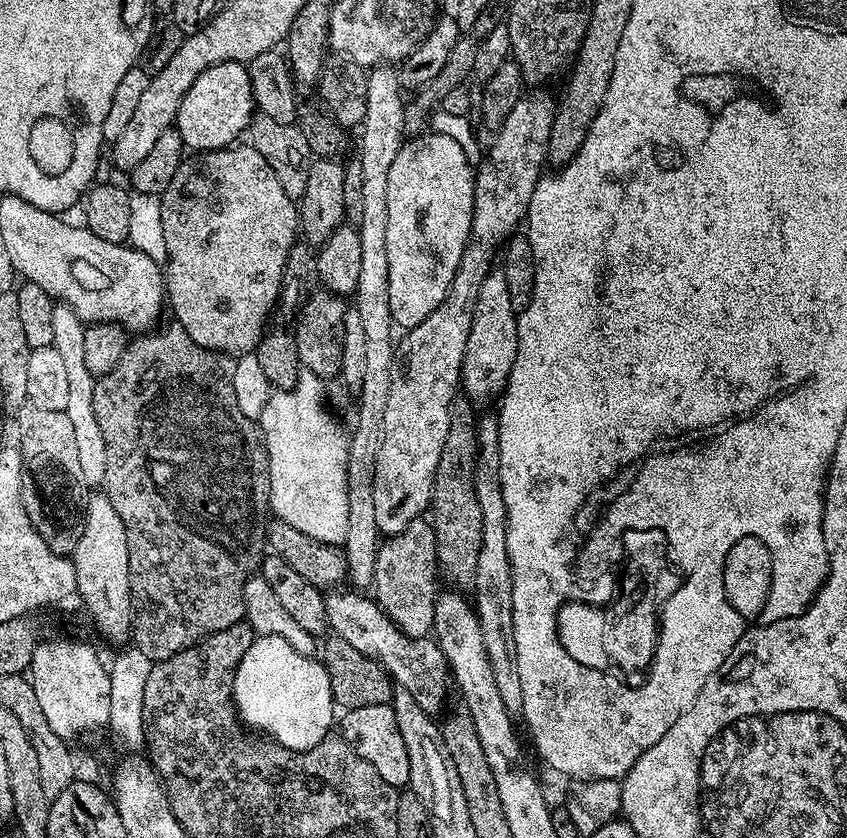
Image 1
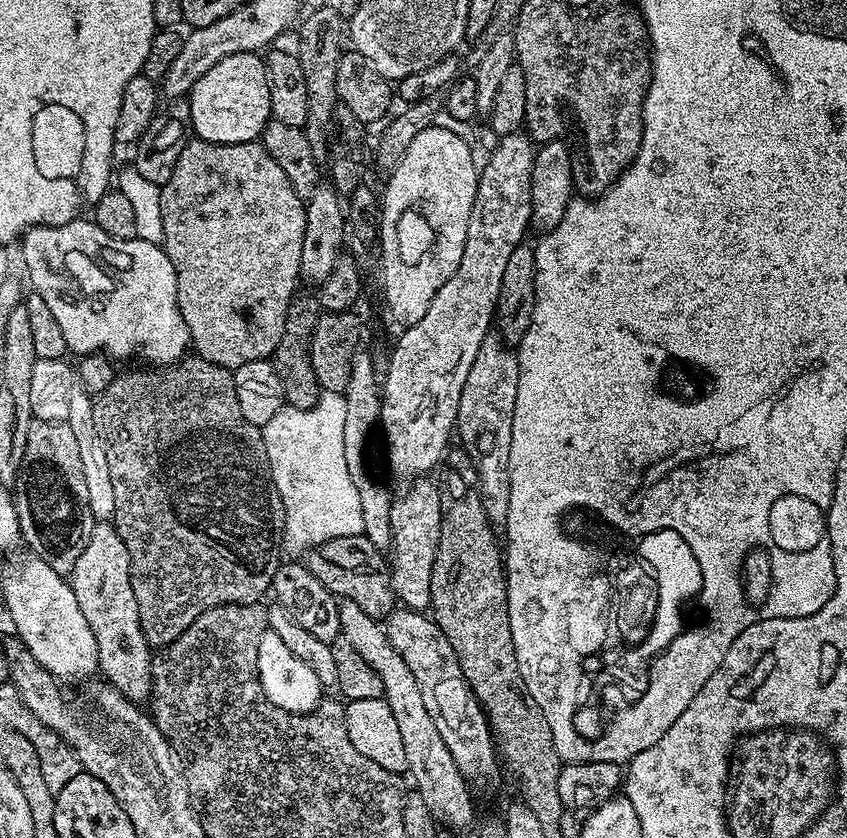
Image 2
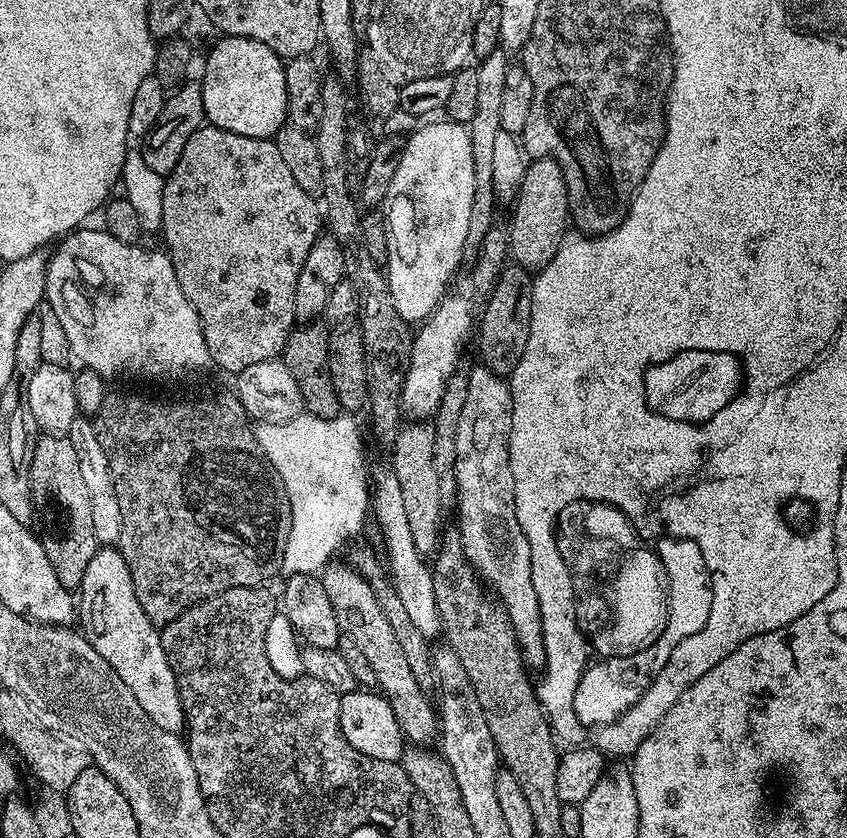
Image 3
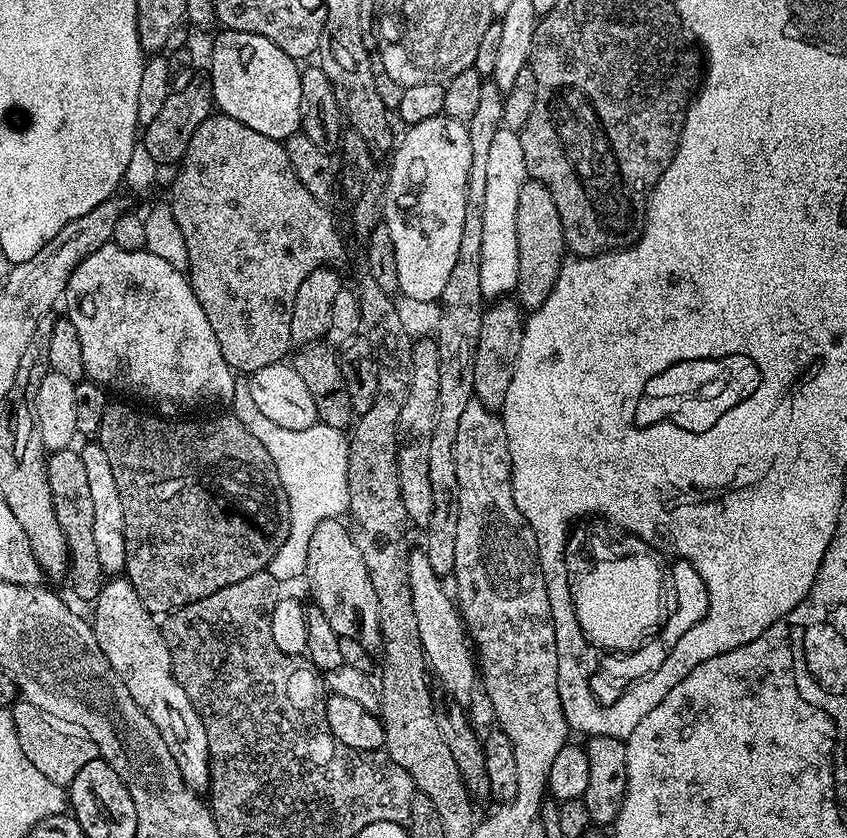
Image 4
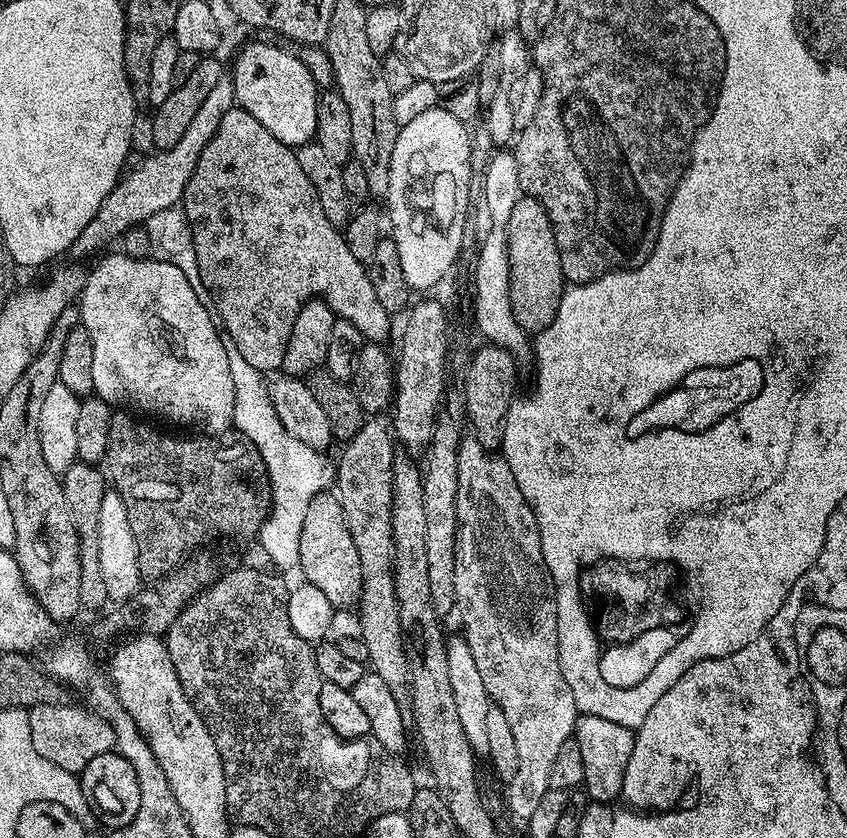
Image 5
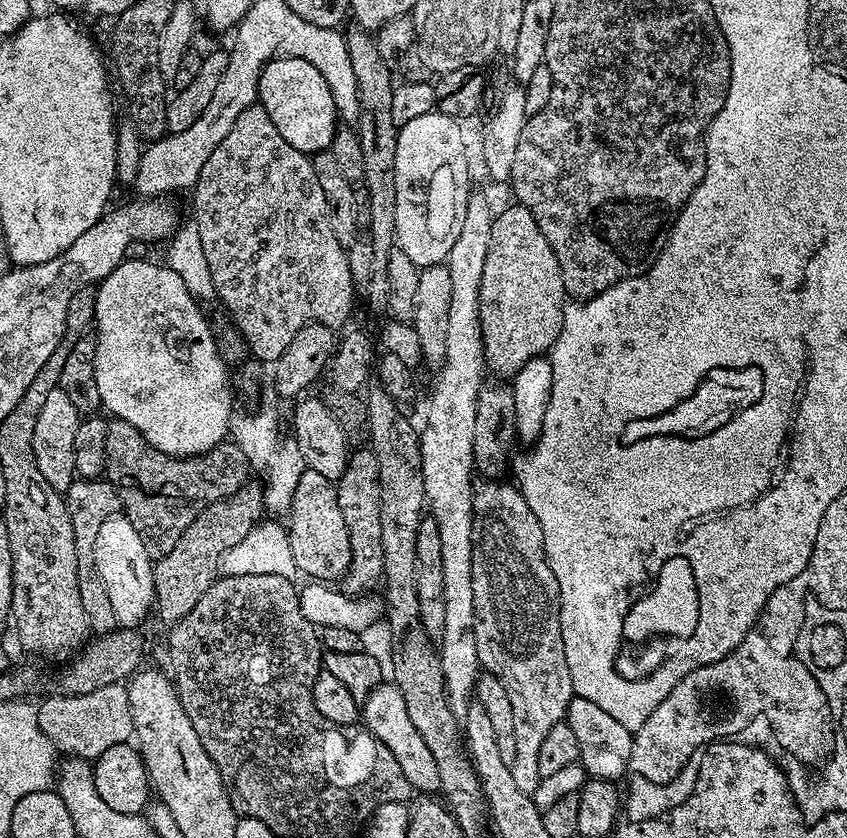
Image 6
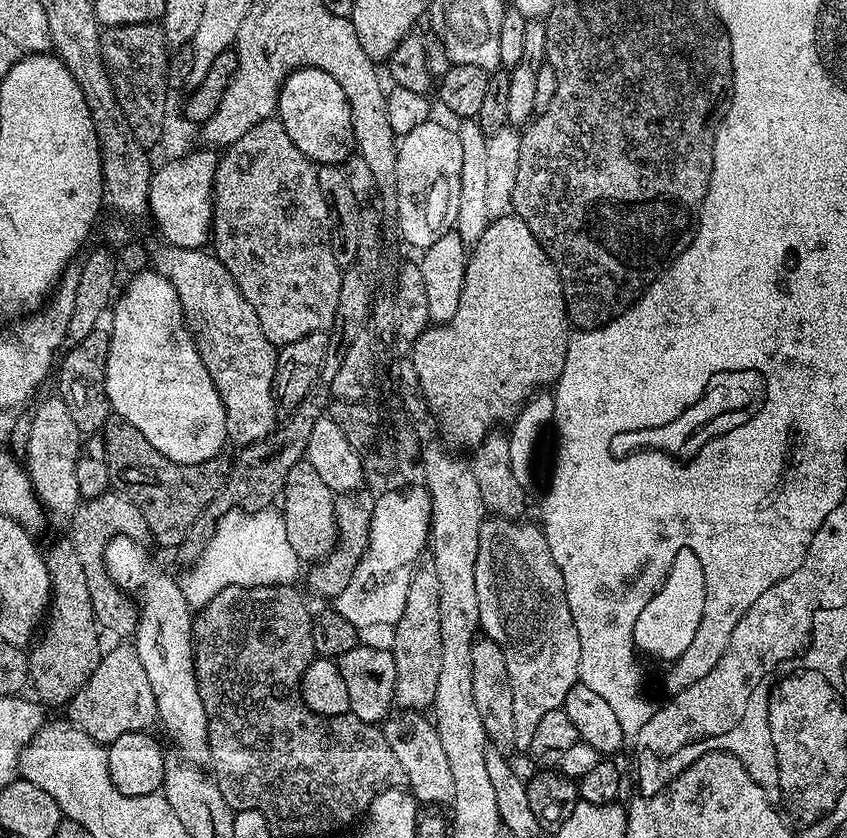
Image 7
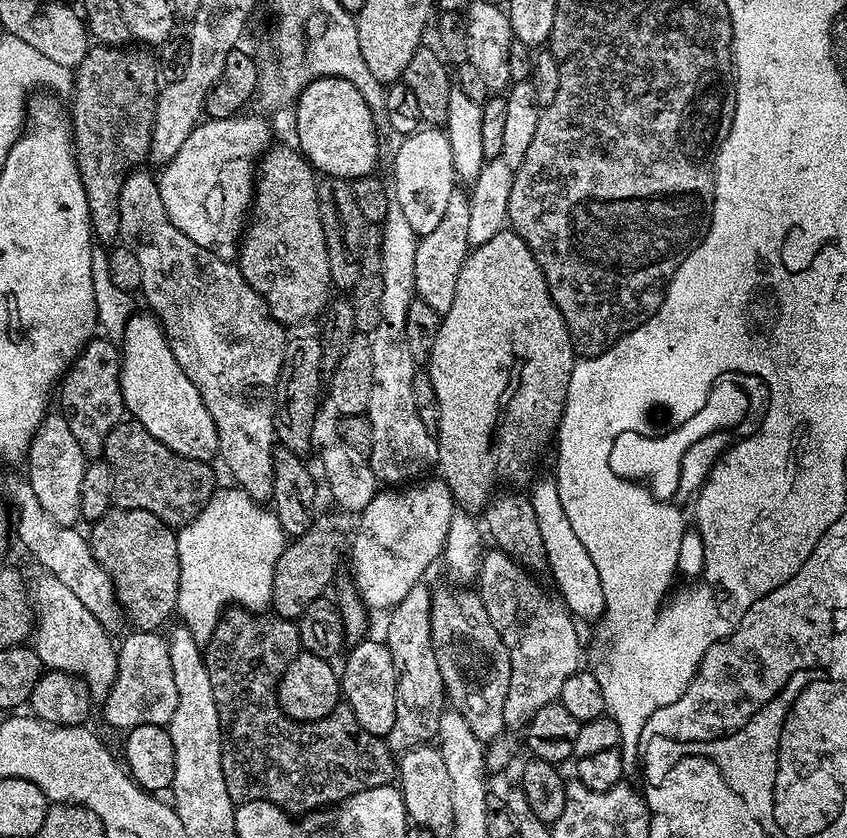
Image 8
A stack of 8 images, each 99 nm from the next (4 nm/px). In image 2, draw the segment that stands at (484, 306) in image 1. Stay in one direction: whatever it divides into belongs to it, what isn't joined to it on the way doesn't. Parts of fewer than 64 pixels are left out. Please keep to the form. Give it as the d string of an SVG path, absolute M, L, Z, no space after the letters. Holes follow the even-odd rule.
M489 334L482 342L482 346L478 346L478 354L474 357L474 366L470 366L470 374L466 374L466 386L462 386L462 398L458 398L458 414L456 415L455 435L458 437L459 447L466 450L466 454L474 462L474 470L478 474L478 484L480 485L480 498L482 506L489 521L493 525L499 526L505 523L508 511L510 510L510 470L508 463L510 462L510 434L512 433L512 423L514 422L514 398L518 398L518 370L520 369L520 357L509 345L500 339L499 335Z

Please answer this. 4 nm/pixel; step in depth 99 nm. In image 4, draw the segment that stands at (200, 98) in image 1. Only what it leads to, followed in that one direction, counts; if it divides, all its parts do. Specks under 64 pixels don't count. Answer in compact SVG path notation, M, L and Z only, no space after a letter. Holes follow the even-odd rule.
M224 28L217 31L215 36L216 41L212 44L212 72L210 71L213 105L223 115L242 122L242 126L250 126L250 130L258 130L258 134L266 134L266 138L283 142L290 139L294 133L301 131L301 65L293 60L290 54L286 54L286 50L278 50L278 46L270 42L270 38L262 38L262 34Z

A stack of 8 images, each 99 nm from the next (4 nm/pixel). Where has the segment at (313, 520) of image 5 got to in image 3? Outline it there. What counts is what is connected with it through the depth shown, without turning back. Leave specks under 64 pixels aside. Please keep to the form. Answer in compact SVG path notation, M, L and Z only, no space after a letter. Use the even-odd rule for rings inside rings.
M329 563L322 573L322 579L326 586L326 598L330 598L330 606L334 610L334 618L338 618L341 633L350 637L354 646L362 650L366 662L370 662L376 679L375 687L390 702L390 710L394 710L394 718L398 718L405 741L416 746L431 745L431 740L433 743L438 736L438 712L433 701L419 688L394 629L383 614L379 598L368 580L356 568L336 563Z

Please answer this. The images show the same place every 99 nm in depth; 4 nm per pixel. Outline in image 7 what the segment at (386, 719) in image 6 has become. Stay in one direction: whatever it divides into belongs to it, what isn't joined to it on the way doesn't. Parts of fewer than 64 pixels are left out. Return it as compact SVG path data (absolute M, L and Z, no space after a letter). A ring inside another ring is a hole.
M412 710L400 715L404 716L393 715L383 725L382 731L386 742L390 742L390 750L394 750L398 762L402 762L407 787L421 805L451 805L454 798L454 777L450 775L450 762L446 762L446 750L442 750L442 738L438 738L435 723L429 717L428 720L424 717L427 715Z

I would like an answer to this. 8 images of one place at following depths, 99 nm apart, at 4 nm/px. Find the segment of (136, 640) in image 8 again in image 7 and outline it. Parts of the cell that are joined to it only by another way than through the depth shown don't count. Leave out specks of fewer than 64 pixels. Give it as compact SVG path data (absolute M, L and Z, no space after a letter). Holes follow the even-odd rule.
M128 642L117 644L120 644L117 648L109 652L107 649L101 655L98 670L90 674L86 686L66 708L66 712L72 715L69 716L71 723L105 746L112 744L114 738L122 738L122 734L151 729L151 724L155 725L158 720L156 695L135 647Z

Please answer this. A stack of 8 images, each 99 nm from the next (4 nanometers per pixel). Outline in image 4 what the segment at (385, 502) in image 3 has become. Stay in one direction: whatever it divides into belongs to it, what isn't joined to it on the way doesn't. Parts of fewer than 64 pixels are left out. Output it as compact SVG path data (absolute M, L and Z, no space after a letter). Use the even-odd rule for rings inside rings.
M409 551L408 554L408 585L414 618L418 618L418 638L424 647L424 659L431 673L440 679L445 693L457 703L468 706L472 700L472 691L478 688L478 662L474 657L473 647L463 620L460 619L460 609L453 597L444 589L445 581L430 566L427 551Z

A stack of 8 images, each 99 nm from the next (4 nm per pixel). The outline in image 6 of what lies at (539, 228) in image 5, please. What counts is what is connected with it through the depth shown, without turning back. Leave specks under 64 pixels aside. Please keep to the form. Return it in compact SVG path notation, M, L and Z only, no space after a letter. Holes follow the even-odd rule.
M513 203L512 208L504 208L495 213L490 230L490 244L486 250L486 260L482 266L480 282L480 333L484 336L484 358L489 373L512 378L520 368L526 366L536 356L551 353L554 342L562 330L566 311L566 293L562 282L562 270L558 270L558 258L546 242L546 234L538 230L538 222L530 210Z

